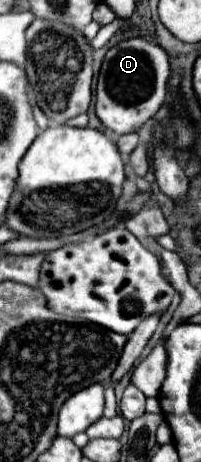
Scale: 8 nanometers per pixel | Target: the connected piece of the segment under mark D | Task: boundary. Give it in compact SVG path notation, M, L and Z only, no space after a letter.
M129 39L111 47L103 59L95 115L99 121L111 129L115 135L125 135L139 131L145 121L149 121L165 101L165 85L169 79L167 53L145 39Z

